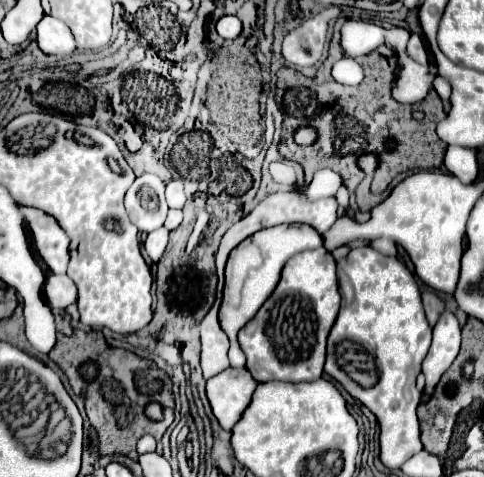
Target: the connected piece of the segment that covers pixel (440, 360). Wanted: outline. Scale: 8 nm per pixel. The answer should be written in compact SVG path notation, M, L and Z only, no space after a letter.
M451 311L441 314L432 329L432 347L422 363L422 373L426 381L424 395L432 397L434 389L444 371L452 365L461 347L461 327Z

